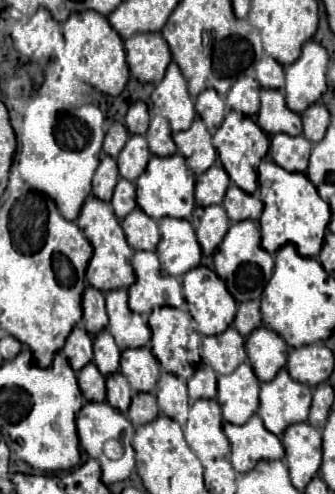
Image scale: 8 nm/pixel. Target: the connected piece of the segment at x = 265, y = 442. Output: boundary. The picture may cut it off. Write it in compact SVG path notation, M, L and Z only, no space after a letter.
M253 415L245 425L225 423L223 431L231 443L231 463L239 473L253 469L261 459L273 461L285 457L281 439L265 429L259 415Z

